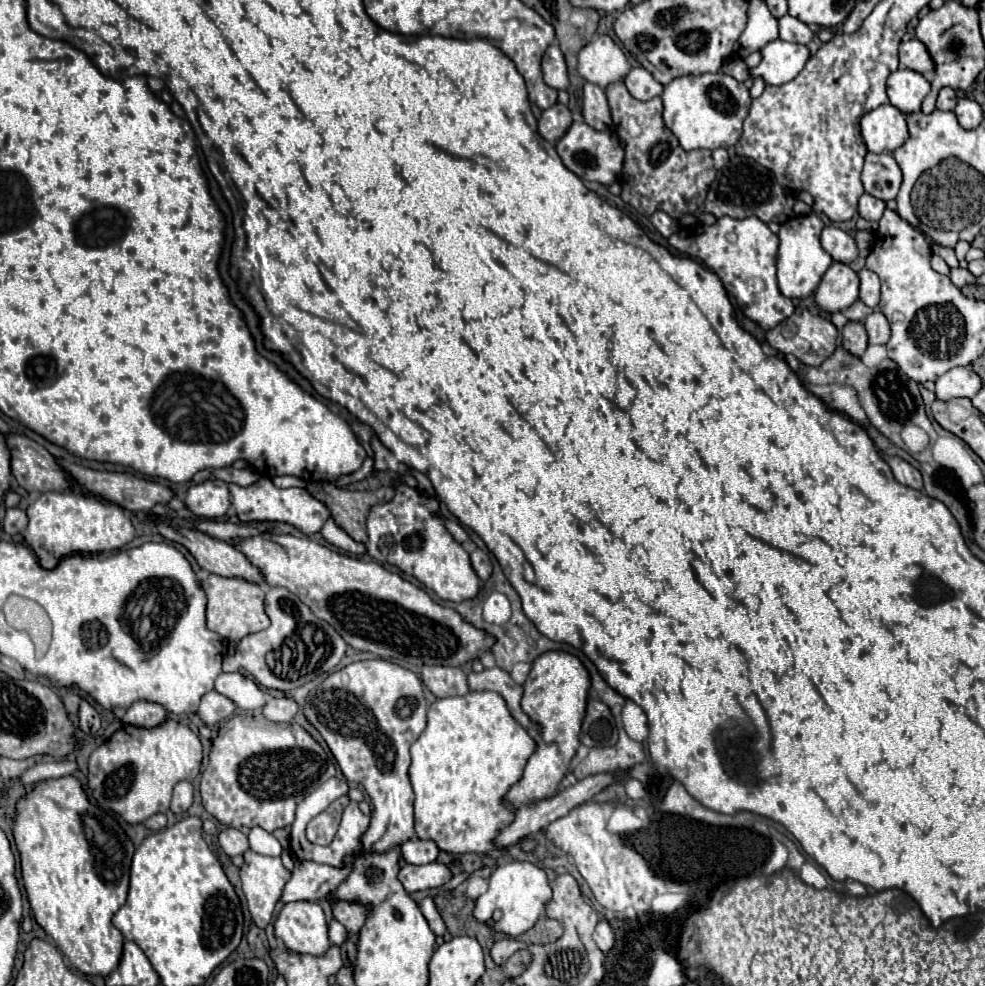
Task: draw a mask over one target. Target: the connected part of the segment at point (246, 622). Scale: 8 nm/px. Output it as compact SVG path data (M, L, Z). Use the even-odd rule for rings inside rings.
M211 574L207 580L201 582L205 594L207 594L207 628L217 632L219 636L239 642L243 636L249 636L251 632L261 632L271 624L265 614L265 590L261 584L247 582L243 578L223 578L217 574Z

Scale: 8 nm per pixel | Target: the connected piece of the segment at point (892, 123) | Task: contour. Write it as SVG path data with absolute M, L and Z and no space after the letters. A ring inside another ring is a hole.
M883 104L863 116L861 134L869 152L891 154L895 148L907 142L909 132L905 114L891 104Z

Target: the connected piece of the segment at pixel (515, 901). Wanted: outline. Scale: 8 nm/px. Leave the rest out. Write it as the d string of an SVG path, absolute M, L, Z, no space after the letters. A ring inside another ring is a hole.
M505 862L493 870L489 878L489 890L475 900L473 914L479 922L487 924L495 932L503 932L507 936L517 938L535 926L541 912L545 912L549 900L551 888L543 868L531 862ZM495 910L499 910L499 918L495 918Z

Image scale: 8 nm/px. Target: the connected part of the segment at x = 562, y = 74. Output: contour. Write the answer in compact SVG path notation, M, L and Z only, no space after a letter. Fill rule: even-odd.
M551 44L551 48L547 48L541 68L543 68L543 78L545 78L547 86L551 86L555 90L567 90L569 78L567 78L565 58L557 44Z

